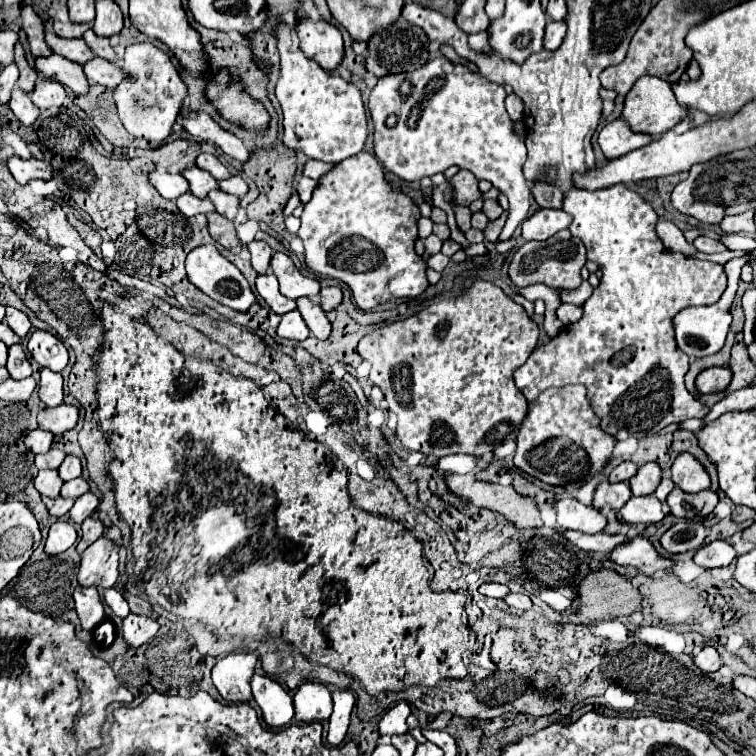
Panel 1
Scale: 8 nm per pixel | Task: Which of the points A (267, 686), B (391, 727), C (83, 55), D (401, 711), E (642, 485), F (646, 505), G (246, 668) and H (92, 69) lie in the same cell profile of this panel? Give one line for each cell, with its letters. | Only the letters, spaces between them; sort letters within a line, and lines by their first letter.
A
B D
C
E
F
G
H

